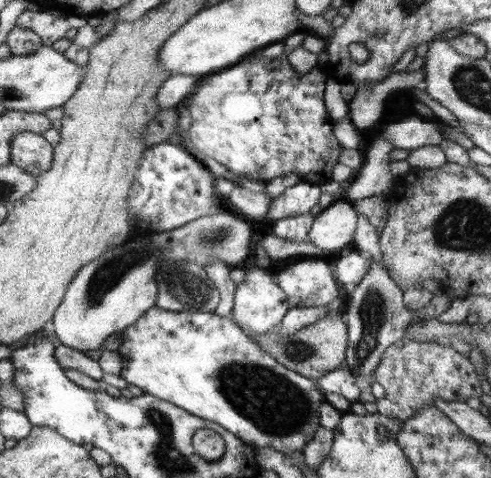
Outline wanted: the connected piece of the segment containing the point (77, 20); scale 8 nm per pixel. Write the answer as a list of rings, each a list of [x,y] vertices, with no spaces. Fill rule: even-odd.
[[[46,9],[39,11],[25,10],[18,17],[18,26],[33,30],[44,46],[51,46],[60,39],[65,38],[70,28],[82,28],[87,25],[84,16],[54,17],[46,12]]]

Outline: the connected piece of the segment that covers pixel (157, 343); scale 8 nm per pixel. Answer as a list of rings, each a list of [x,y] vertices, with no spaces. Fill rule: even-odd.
[[[154,306],[120,333],[123,341],[116,351],[123,356],[123,367],[119,375],[128,384],[222,426],[250,447],[272,448],[281,454],[302,451],[320,429],[318,409],[325,402],[325,394],[318,390],[314,379],[294,372],[262,350],[231,316],[223,317],[216,311],[172,312]]]

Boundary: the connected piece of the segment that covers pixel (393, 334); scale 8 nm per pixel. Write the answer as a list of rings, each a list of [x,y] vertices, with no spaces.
[[[369,256],[369,263],[369,271],[363,276],[353,294],[347,296],[348,303],[341,316],[346,323],[348,333],[344,364],[357,376],[356,380],[363,391],[374,382],[373,370],[378,366],[383,352],[394,342],[406,336],[405,330],[413,318],[439,318],[450,308],[452,301],[448,294],[442,292],[434,295],[420,311],[409,310],[403,303],[404,290],[389,277],[387,270],[371,256]]]

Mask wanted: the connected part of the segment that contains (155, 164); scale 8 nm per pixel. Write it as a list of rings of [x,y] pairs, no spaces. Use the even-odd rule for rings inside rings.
[[[166,141],[147,147],[127,198],[131,217],[137,226],[146,220],[150,222],[151,232],[171,231],[220,210],[214,190],[214,176],[192,154],[182,150],[182,146]]]

